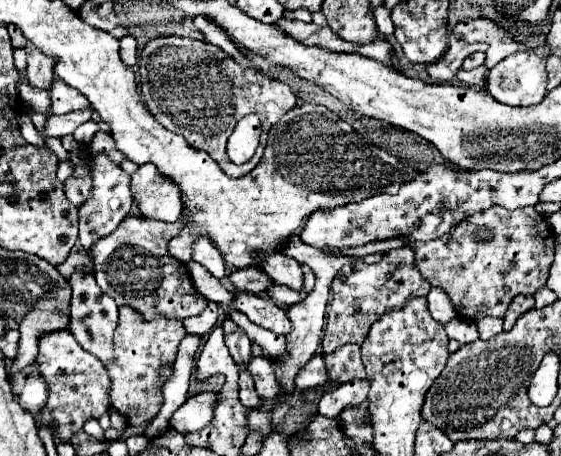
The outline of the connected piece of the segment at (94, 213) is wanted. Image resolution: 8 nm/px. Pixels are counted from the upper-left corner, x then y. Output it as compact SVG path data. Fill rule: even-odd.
M97 153L95 157L91 157L91 173L93 173L93 191L91 197L79 207L79 237L81 237L81 245L85 247L85 251L89 253L93 241L113 233L117 229L117 225L127 217L133 199L131 199L131 191L129 191L129 175L115 165L105 153Z

